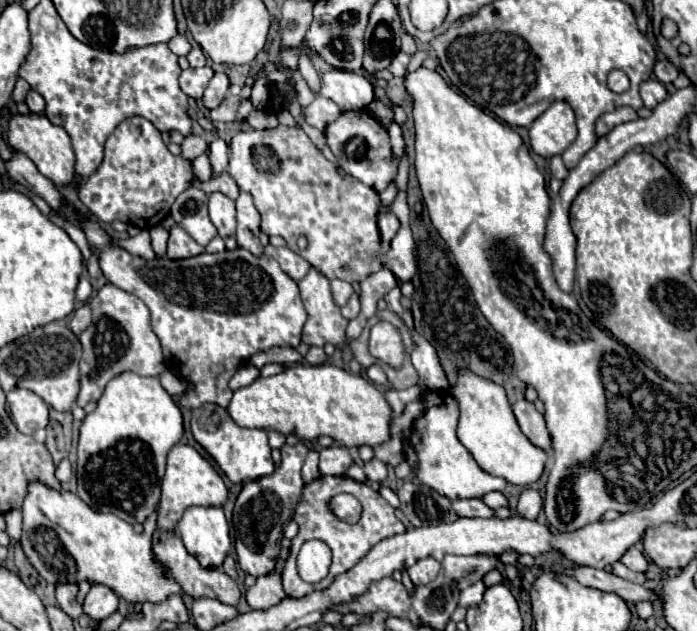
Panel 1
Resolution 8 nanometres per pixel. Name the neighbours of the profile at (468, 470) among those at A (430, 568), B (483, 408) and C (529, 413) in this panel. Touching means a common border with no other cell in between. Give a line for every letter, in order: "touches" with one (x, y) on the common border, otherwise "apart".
A: apart
B: touches (467, 448)
C: apart

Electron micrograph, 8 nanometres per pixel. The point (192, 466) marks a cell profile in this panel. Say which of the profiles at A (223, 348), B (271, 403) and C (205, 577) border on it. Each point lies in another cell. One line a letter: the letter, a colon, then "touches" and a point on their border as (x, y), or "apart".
A: apart
B: apart
C: touches (165, 531)

